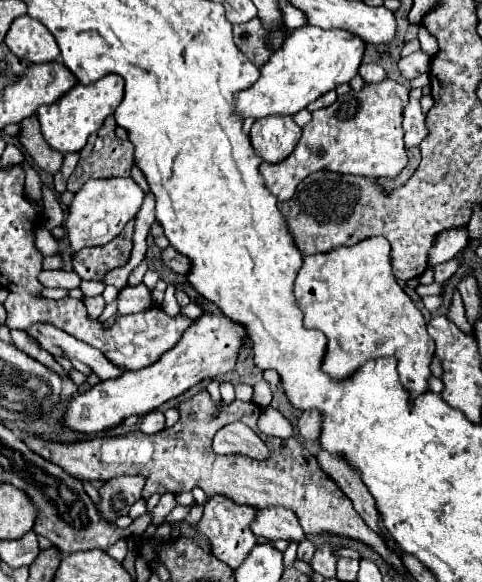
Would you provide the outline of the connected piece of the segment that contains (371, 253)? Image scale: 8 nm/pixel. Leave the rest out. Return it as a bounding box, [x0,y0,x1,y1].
[295,238,435,398]

